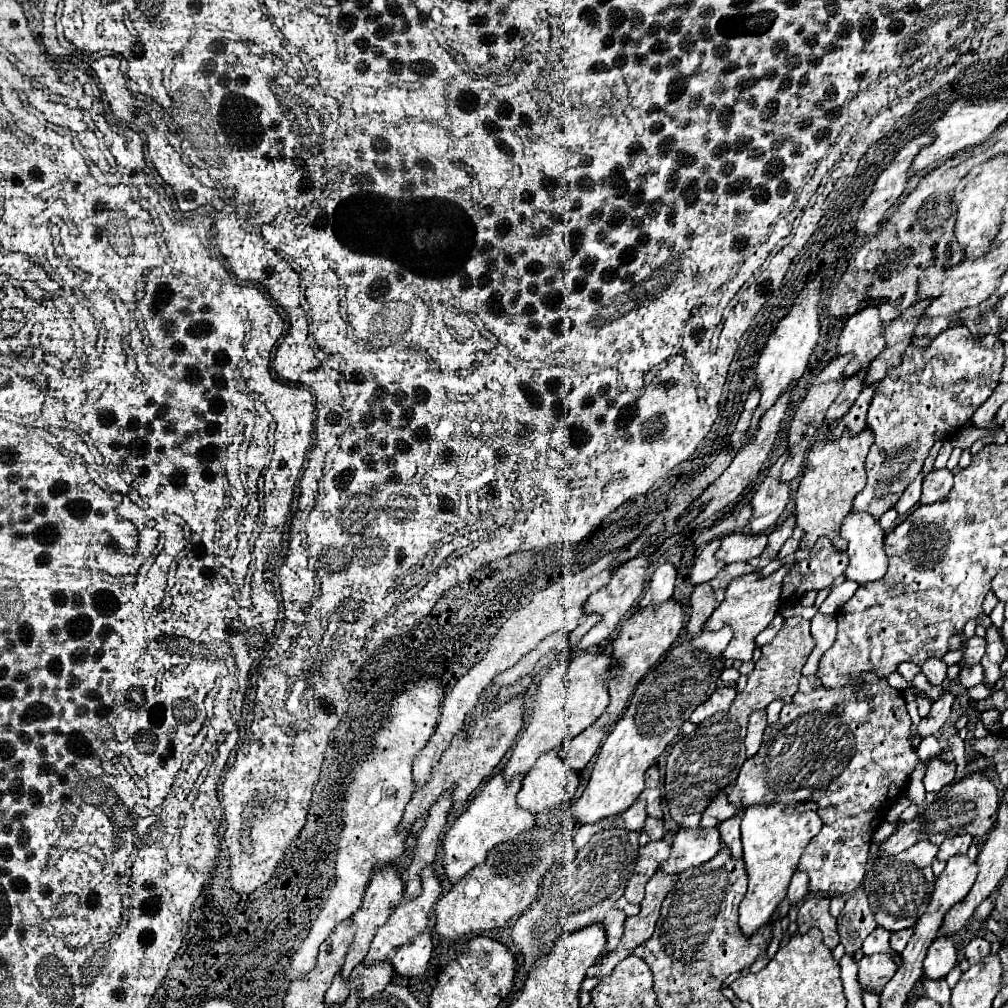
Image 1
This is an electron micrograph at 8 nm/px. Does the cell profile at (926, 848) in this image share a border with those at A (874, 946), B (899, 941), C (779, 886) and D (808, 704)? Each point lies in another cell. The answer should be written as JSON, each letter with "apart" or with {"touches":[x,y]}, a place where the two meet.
{"A":{"touches":[884,928]},"B":{"touches":[902,929]},"C":"apart","D":{"touches":[864,875]}}

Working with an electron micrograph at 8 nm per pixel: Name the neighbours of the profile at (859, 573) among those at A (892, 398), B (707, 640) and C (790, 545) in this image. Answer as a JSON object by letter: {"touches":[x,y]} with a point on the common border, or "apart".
{"A":{"touches":[867,513]},"B":"apart","C":"apart"}

